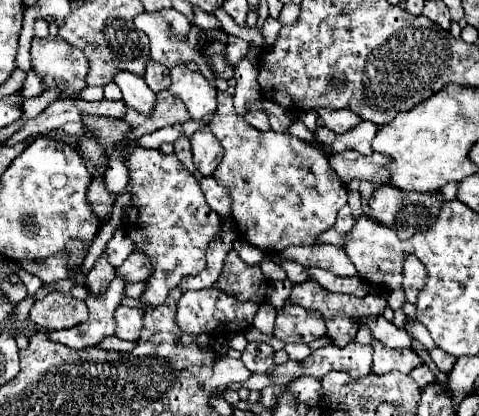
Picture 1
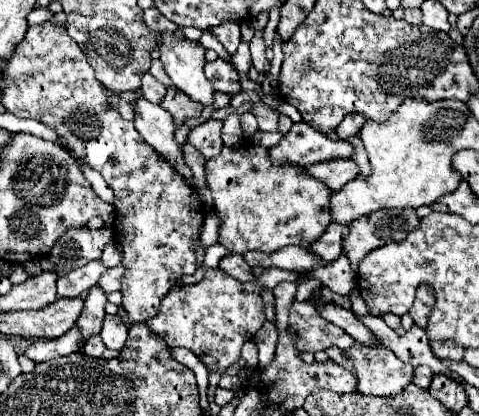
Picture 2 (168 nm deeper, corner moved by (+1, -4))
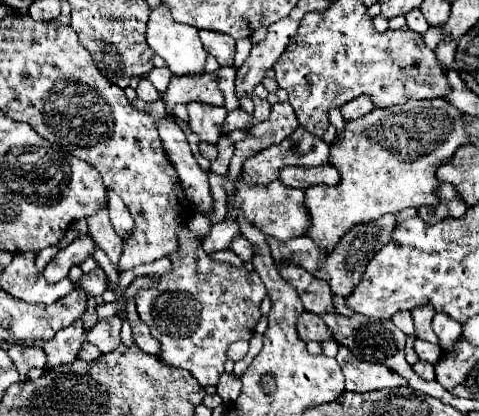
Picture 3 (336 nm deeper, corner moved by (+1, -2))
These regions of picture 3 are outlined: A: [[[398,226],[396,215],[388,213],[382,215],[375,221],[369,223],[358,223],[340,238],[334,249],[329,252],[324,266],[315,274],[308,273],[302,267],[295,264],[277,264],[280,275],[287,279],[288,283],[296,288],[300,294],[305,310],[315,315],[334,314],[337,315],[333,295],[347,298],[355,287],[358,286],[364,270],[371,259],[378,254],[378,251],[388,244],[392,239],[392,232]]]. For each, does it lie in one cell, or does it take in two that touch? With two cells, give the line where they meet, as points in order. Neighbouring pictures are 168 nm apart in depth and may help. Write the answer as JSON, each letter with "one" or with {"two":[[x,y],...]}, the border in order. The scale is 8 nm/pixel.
{"A":{"two":[[314,275],[323,279],[333,294]]}}

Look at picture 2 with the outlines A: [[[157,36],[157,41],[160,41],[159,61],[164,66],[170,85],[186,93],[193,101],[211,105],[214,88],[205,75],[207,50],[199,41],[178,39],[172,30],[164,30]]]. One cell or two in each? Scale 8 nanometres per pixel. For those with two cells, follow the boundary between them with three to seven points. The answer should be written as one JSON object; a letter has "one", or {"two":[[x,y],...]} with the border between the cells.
{"A":"one"}

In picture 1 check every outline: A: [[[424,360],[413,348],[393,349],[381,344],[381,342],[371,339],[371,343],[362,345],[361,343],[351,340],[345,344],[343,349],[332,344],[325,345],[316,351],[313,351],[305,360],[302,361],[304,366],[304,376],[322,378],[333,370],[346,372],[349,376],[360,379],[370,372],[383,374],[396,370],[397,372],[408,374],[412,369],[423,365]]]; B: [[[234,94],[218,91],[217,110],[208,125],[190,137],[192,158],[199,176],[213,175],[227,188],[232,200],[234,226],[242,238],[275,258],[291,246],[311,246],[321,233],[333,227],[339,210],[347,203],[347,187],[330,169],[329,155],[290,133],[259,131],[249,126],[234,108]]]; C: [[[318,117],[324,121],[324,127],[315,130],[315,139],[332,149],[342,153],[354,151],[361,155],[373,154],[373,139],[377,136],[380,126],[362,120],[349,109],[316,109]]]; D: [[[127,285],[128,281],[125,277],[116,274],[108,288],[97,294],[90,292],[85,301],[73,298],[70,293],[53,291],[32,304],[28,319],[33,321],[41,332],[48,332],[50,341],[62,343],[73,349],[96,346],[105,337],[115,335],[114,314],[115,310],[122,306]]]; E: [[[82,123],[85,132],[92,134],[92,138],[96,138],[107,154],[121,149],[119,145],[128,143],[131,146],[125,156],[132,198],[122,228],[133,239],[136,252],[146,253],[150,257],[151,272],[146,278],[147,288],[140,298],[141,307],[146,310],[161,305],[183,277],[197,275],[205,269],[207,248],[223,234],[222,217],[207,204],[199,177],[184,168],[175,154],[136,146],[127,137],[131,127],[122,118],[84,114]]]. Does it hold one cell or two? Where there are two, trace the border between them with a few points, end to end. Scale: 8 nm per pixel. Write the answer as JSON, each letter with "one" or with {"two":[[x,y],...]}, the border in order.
{"A":{"two":[[371,343],[371,357],[372,371]]},"B":{"two":[[208,125],[207,128],[218,140],[223,150],[213,174]]},"C":{"two":[[361,120],[345,132],[340,133],[324,126]]},"D":{"two":[[85,301],[88,316],[83,321],[71,328],[48,332]]},"E":"one"}

